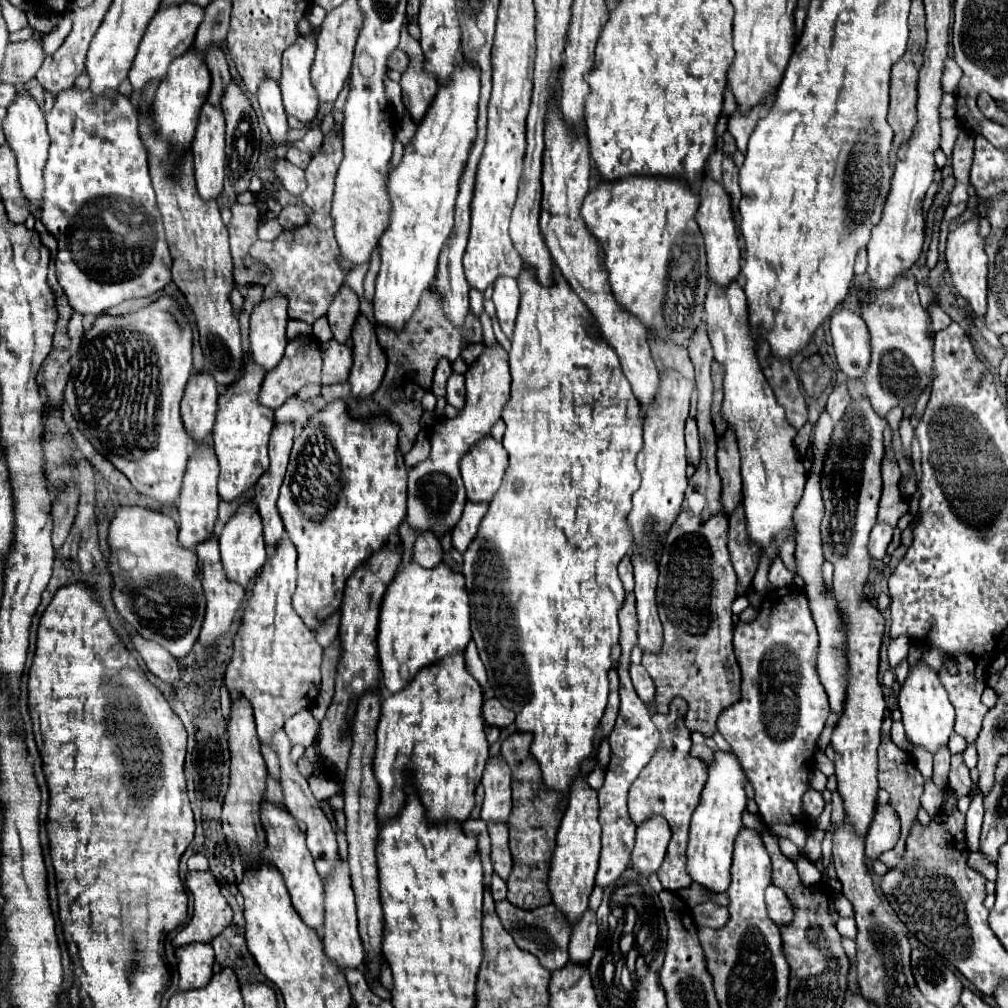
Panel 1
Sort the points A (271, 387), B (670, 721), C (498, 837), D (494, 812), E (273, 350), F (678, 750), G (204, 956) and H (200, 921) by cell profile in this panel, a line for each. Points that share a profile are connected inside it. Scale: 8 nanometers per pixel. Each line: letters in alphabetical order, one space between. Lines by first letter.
A
B F
C
D
E
G
H

